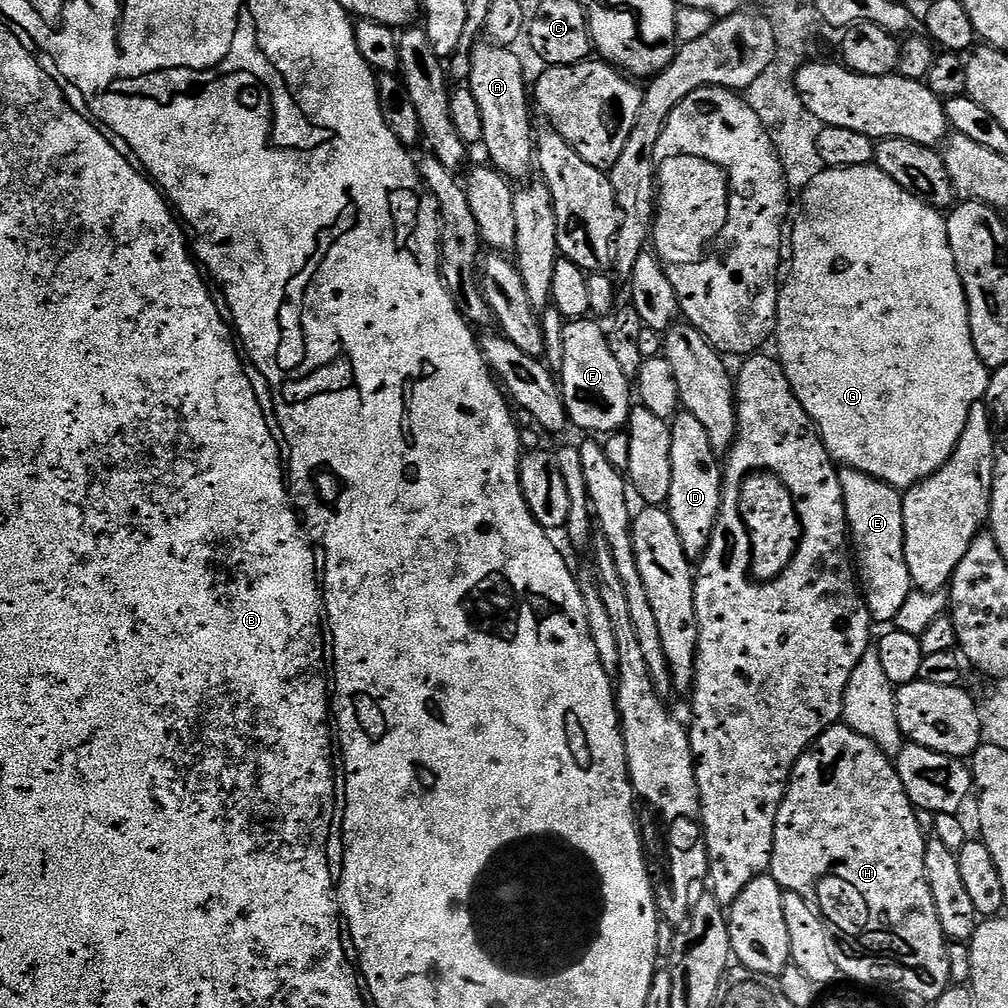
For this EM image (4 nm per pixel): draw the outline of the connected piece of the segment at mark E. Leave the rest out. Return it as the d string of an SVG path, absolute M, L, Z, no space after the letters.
M843 467L839 473L844 517L848 523L854 568L865 607L875 623L891 623L914 586L905 560L903 495L899 489L861 471Z

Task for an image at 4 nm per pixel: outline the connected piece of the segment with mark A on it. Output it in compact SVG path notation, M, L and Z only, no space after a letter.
M483 42L468 60L466 86L472 91L482 118L482 148L488 151L491 167L503 176L524 175L534 164L534 130L528 126L530 102L524 94L524 68L515 51Z

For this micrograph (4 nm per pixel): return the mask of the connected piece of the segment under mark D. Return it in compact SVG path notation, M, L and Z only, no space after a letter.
M681 411L670 420L670 494L666 510L690 558L704 555L708 537L720 515L722 472L716 469L716 456L706 430L689 412Z

